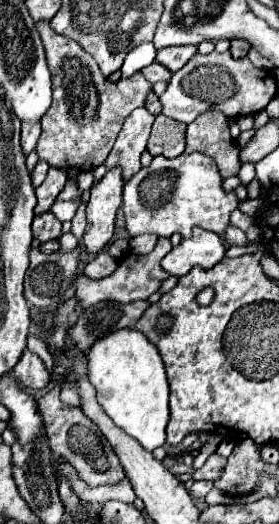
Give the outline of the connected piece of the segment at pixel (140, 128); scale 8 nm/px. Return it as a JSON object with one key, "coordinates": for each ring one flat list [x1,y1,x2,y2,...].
{"coordinates":[[136,108,124,122,116,138,116,144,104,162,106,168,120,166,122,178,130,180,140,170,140,156,146,150,152,122,154,116,146,108]]}

